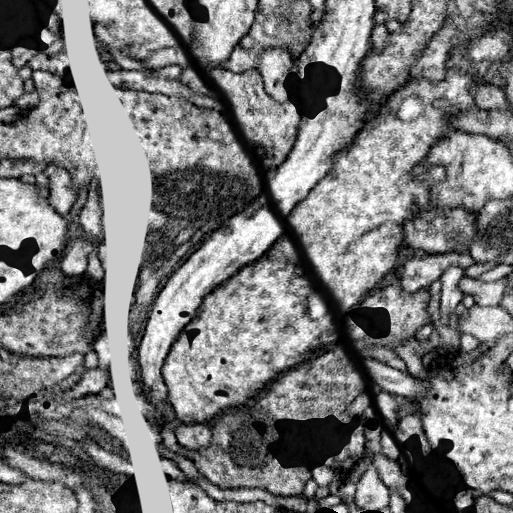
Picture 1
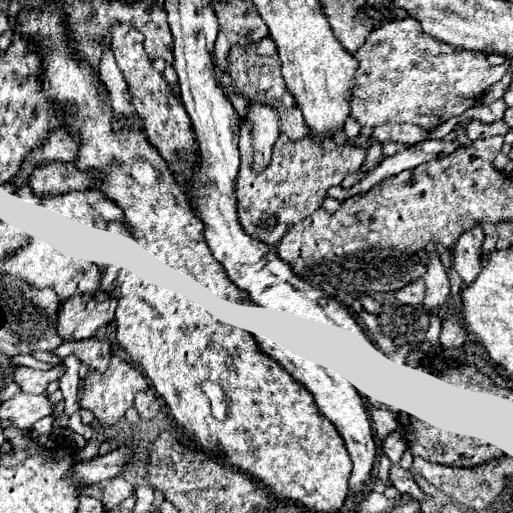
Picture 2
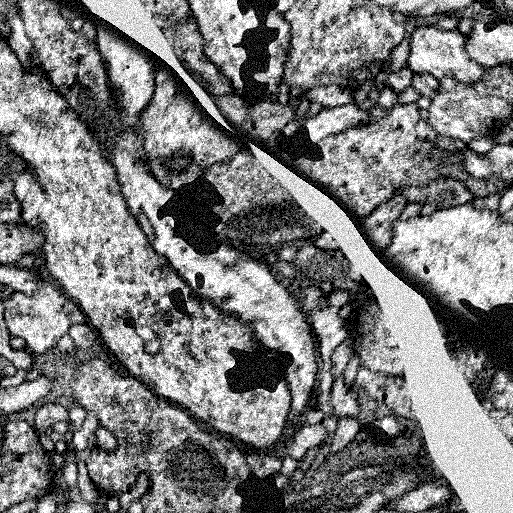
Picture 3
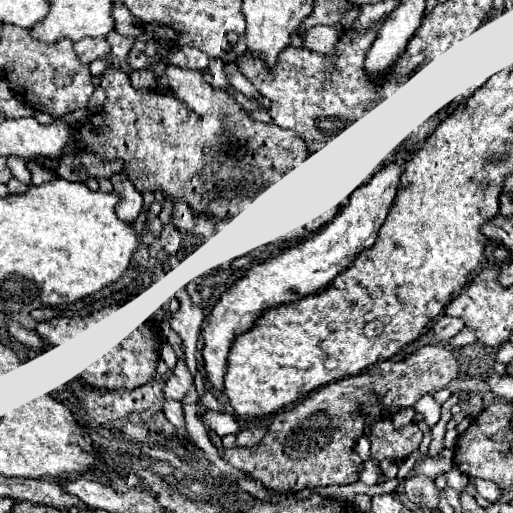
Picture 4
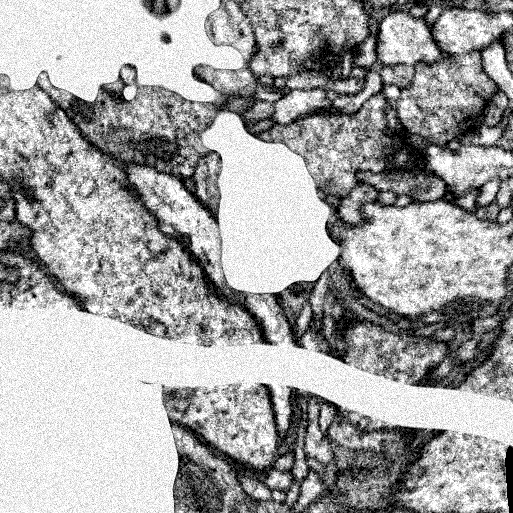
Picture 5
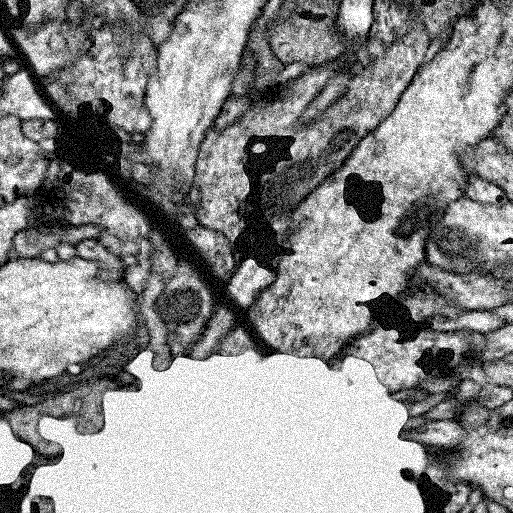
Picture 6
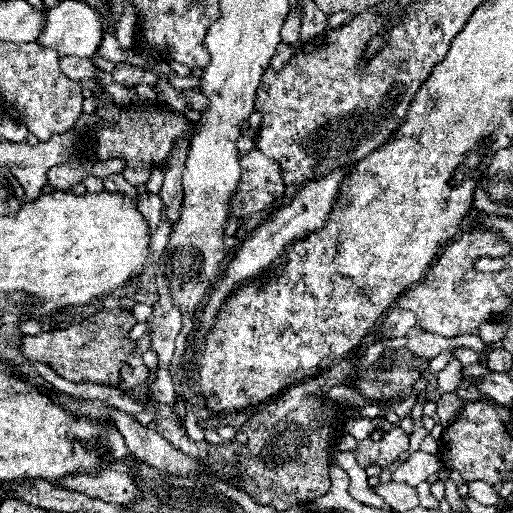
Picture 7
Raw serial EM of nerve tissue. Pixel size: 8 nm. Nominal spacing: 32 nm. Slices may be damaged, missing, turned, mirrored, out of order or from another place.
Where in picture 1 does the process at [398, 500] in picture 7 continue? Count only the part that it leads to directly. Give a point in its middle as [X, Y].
[371, 494]

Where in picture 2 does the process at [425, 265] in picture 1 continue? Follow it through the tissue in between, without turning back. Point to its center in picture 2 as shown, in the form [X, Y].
[98, 354]

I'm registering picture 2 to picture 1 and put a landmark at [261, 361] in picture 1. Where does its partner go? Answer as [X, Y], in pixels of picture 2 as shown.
[261, 459]

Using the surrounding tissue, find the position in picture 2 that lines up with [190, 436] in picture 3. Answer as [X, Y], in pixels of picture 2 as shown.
[258, 501]

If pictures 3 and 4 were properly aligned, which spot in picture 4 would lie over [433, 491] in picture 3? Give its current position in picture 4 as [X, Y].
[74, 485]

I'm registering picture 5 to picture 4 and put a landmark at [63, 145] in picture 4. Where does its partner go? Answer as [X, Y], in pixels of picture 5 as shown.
[438, 168]

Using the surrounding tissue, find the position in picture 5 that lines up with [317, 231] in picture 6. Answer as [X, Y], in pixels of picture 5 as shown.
[105, 196]

